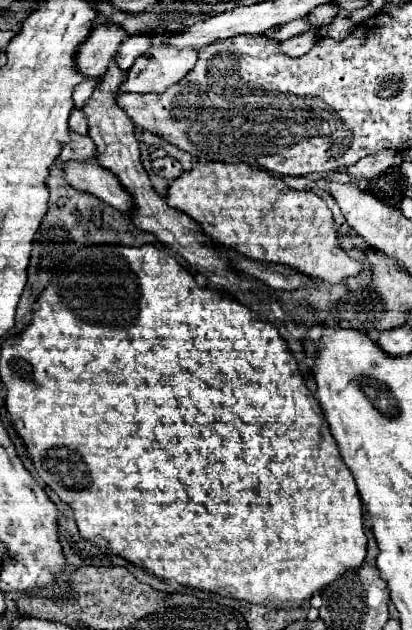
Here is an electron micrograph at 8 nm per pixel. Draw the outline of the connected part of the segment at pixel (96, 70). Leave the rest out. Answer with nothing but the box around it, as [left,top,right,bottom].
[76,24,128,78]

